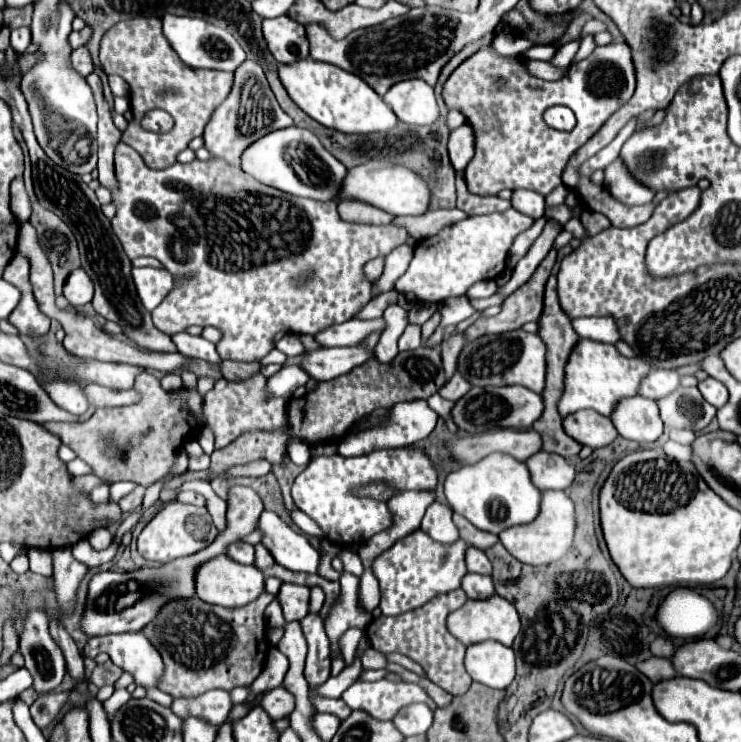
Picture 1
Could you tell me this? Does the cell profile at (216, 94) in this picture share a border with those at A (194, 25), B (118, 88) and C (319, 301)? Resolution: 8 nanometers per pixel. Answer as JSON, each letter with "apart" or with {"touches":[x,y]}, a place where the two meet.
{"A":{"touches":[182,60]},"B":{"touches":[124,80]},"C":{"touches":[144,160]}}

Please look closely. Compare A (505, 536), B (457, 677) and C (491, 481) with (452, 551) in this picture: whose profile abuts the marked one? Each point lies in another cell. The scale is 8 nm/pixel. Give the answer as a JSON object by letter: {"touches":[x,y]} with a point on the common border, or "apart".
{"A":"apart","B":{"touches":[422,605]},"C":"apart"}

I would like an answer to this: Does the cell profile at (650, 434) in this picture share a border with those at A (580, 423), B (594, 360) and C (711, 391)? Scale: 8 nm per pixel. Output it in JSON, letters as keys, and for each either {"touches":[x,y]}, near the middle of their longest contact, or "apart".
{"A":{"touches":[614,426]},"B":{"touches":[618,402]},"C":"apart"}

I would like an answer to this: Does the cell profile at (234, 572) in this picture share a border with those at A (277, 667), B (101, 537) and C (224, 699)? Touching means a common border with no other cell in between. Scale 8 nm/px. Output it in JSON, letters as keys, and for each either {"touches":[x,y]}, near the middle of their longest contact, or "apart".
{"A":"apart","B":"apart","C":"apart"}

